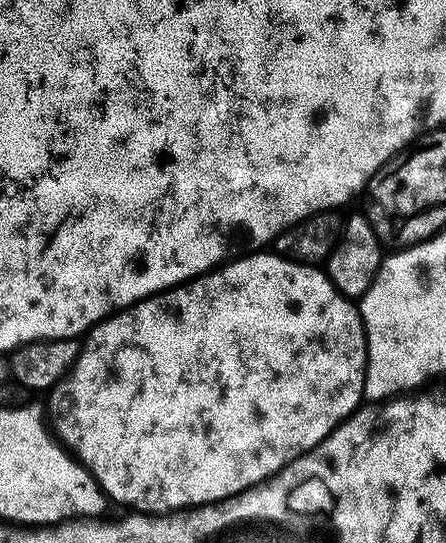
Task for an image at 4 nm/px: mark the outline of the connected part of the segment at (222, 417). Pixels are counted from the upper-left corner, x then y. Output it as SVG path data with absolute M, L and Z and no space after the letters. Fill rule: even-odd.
M258 250L258 251L256 251L256 252L250 252L250 253L248 253L248 254L242 254L242 255L240 255L240 256L238 256L238 257L236 257L236 258L234 258L234 259L232 259L232 260L230 260L230 261L228 261L228 262L226 262L226 263L224 263L224 264L222 264L222 265L220 265L220 266L218 266L218 267L215 267L215 268L213 268L213 269L211 269L211 270L210 270L210 271L209 271L209 272L205 272L205 273L203 273L203 275L201 275L201 276L197 276L197 277L195 277L195 278L194 278L194 280L186 280L186 281L185 281L185 283L183 283L183 284L177 284L177 285L176 285L176 286L175 286L175 287L173 287L173 288L169 288L169 289L167 289L167 291L165 291L165 292L157 292L157 293L155 293L155 295L154 295L154 296L148 296L148 298L147 298L147 299L146 299L146 300L140 300L140 302L139 302L139 303L137 303L137 304L132 304L132 306L131 306L131 307L129 307L129 308L122 308L122 309L120 309L120 310L118 310L118 311L116 311L116 312L114 312L114 313L113 313L113 315L112 315L112 316L108 316L108 317L107 317L107 319L106 319L106 320L101 320L101 321L99 321L99 322L98 322L98 324L95 324L95 325L93 325L93 327L92 327L92 328L90 328L90 329L89 329L89 331L88 331L88 332L86 332L86 333L85 333L85 335L84 335L84 337L83 337L83 339L82 339L82 340L81 340L81 341L80 341L80 345L81 345L81 352L80 352L80 353L79 353L79 355L77 355L77 360L76 360L76 362L74 362L74 363L73 363L73 367L72 367L72 368L70 368L70 369L69 369L69 371L68 371L68 373L67 373L67 375L66 375L66 377L65 377L65 379L64 379L64 380L61 380L61 381L59 381L59 382L58 382L58 384L54 384L54 385L53 385L53 387L52 387L52 389L51 389L51 391L50 391L50 392L49 392L49 393L48 393L48 396L49 396L49 395L50 395L50 396L49 396L49 412L48 412L48 408L47 408L47 416L48 416L48 419L49 419L49 420L50 420L50 421L51 421L51 428L52 428L52 431L53 431L53 432L54 432L54 433L55 433L55 436L56 436L56 439L57 439L57 440L58 440L58 441L60 441L60 443L61 443L61 444L62 444L62 445L64 445L64 447L65 447L65 448L66 448L66 449L68 449L68 451L69 451L69 452L70 452L70 453L72 453L72 455L73 455L73 456L74 456L74 457L75 457L75 458L76 458L76 460L78 460L78 461L79 461L79 462L80 462L80 464L82 464L82 465L83 465L83 467L85 467L85 469L86 469L86 470L88 470L88 471L89 471L89 473L90 473L90 474L91 474L91 475L92 475L92 476L94 476L94 477L95 477L95 478L96 478L96 480L97 480L97 484L98 484L98 486L100 486L100 488L102 488L102 489L103 489L103 490L104 490L104 491L105 491L105 494L106 494L106 497L108 497L108 499L109 499L109 500L110 500L110 501L112 501L112 503L113 503L113 500L114 500L114 502L115 502L115 503L117 503L117 504L126 504L126 506L127 506L127 507L129 507L129 508L126 508L126 509L129 509L129 510L132 510L132 511L133 511L133 512L134 512L134 513L137 513L137 514L164 514L164 513L167 513L167 512L175 512L175 511L178 511L178 510L180 510L180 509L183 509L183 508L198 508L198 507L199 507L199 506L200 506L200 504L216 504L216 503L218 503L218 502L220 502L220 501L222 501L222 500L226 500L226 499L227 499L227 498L231 498L231 497L232 497L232 496L234 496L234 495L235 495L235 494L239 494L239 493L240 493L240 492L242 492L242 491L243 491L243 490L247 490L247 489L248 489L248 488L254 488L254 486L255 486L255 485L257 485L257 484L263 484L263 483L265 483L265 481L266 481L266 480L268 480L268 479L269 479L269 477L271 477L271 476L273 476L273 475L274 475L274 474L275 474L275 473L277 473L277 472L278 472L278 471L279 471L279 470L280 470L280 468L282 468L282 466L284 466L284 465L285 465L285 464L289 464L289 463L291 463L291 461L293 461L293 459L294 459L294 458L296 458L296 456L301 456L301 455L303 455L303 454L304 454L304 453L305 453L305 452L309 452L309 451L311 451L311 449L313 449L313 448L314 448L314 446L316 446L316 445L317 445L317 444L318 444L318 443L319 443L319 442L323 442L323 438L327 438L327 437L328 437L328 436L329 436L329 435L331 435L331 433L333 433L333 432L334 432L334 431L335 431L335 430L336 430L336 429L337 429L337 427L339 427L339 425L340 425L340 424L341 424L341 422L342 422L342 421L343 421L343 420L345 420L345 419L346 419L346 418L347 418L347 417L349 417L349 416L350 416L350 414L352 414L352 412L355 412L355 411L357 411L357 409L358 409L358 408L360 408L360 407L362 407L362 404L363 404L363 397L364 397L364 395L365 395L365 363L366 363L366 362L367 362L367 342L366 342L366 341L365 341L365 324L364 324L364 322L362 322L362 320L361 320L361 314L360 314L360 311L359 311L359 308L358 308L358 305L357 305L357 304L356 304L356 303L354 303L354 301L353 301L353 300L352 300L352 299L350 299L350 297L348 297L348 296L345 296L345 295L343 295L343 293L341 293L341 291L339 291L339 290L338 290L338 288L337 288L337 287L336 287L336 286L335 286L335 285L333 285L333 283L332 283L332 282L331 282L331 281L329 281L329 277L328 277L328 275L326 275L326 273L325 273L325 272L324 272L324 271L322 271L322 269L321 269L321 268L320 268L320 267L317 267L317 266L314 266L314 265L312 265L312 264L303 264L303 263L301 263L301 261L300 261L300 260L291 260L291 259L289 259L289 257L288 257L288 256L278 256L278 255L277 255L277 253L276 253L276 252L274 252L274 251L272 251L272 250Z

